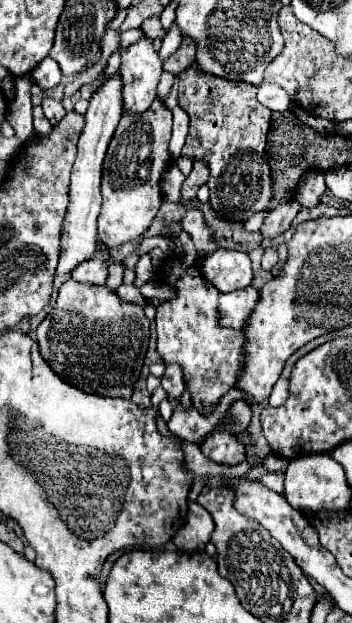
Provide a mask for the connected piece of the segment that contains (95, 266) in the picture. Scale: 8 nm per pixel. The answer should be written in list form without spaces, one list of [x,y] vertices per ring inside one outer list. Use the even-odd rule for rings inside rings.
[[[91,258],[91,260],[85,260],[83,264],[79,264],[75,270],[73,270],[73,280],[77,282],[85,282],[85,284],[95,284],[95,286],[101,286],[101,272],[107,280],[107,264],[105,260],[99,260],[99,258]],[[101,264],[105,266],[105,272],[101,270]]]

